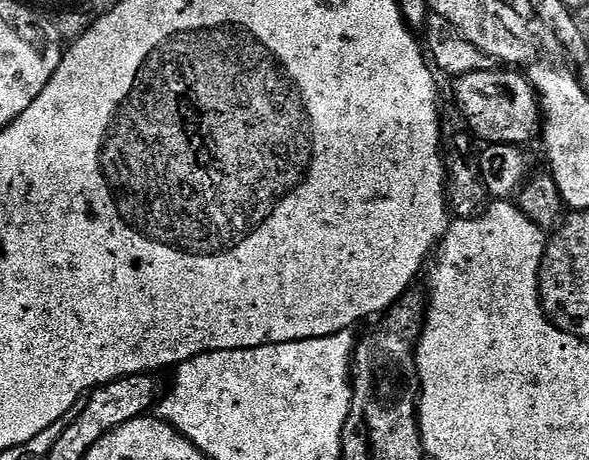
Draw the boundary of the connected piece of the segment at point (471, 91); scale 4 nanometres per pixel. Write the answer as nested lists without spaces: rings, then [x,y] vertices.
[[[490,68],[476,70],[452,79],[453,98],[457,101],[457,110],[465,117],[467,125],[473,129],[477,138],[482,138],[482,143],[496,144],[499,146],[521,146],[538,137],[539,134],[539,100],[535,91],[524,73],[513,68]]]

